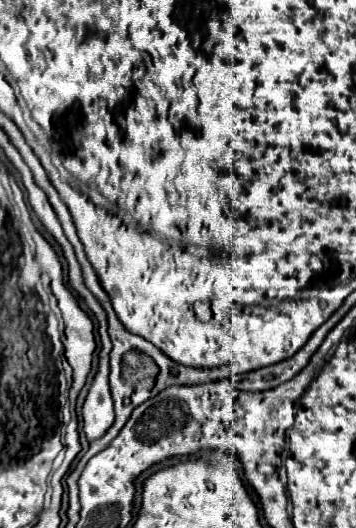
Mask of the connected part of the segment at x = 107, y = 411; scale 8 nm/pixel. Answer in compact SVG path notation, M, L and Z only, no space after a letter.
M99 362L97 374L93 376L91 388L89 388L85 404L83 404L83 430L85 430L89 442L101 438L109 430L109 426L113 424L113 418L115 418L107 376L109 376L107 362Z

